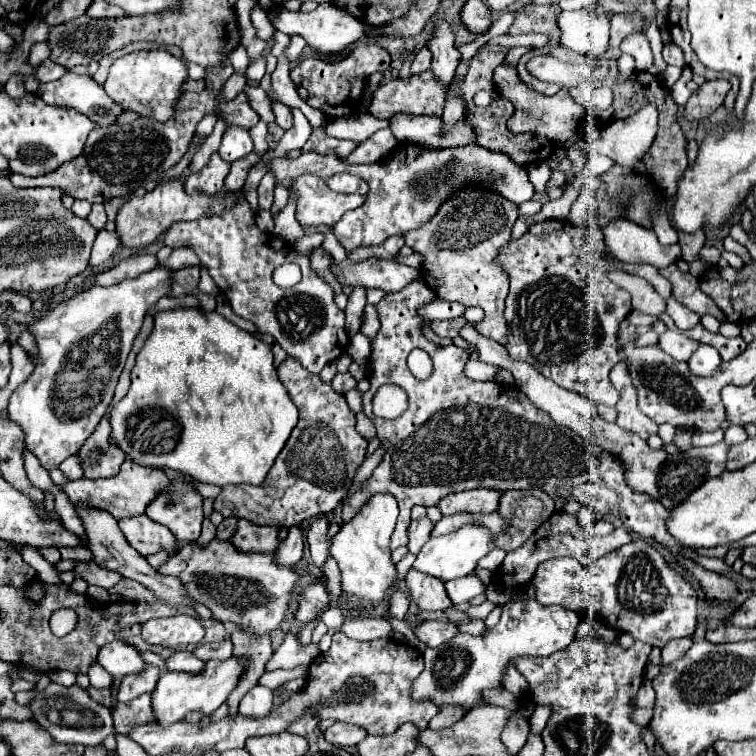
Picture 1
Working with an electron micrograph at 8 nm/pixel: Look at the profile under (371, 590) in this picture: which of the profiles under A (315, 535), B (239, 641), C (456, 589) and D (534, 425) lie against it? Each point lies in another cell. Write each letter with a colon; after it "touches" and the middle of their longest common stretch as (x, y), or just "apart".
A: touches (330, 547)
B: apart
C: apart
D: touches (397, 516)

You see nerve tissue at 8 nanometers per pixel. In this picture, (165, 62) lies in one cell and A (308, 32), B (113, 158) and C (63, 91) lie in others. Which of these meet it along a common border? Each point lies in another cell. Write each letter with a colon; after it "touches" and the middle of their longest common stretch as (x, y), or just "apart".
A: apart
B: touches (169, 118)
C: touches (112, 99)

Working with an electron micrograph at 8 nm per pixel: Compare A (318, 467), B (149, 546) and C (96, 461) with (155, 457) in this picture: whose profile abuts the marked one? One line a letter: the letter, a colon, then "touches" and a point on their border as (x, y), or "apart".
A: touches (285, 442)
B: apart
C: touches (121, 449)

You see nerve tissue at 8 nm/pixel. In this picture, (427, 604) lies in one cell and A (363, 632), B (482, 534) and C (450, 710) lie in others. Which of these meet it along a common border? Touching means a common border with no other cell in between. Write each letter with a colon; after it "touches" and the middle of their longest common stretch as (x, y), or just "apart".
A: apart
B: touches (428, 574)
C: apart

